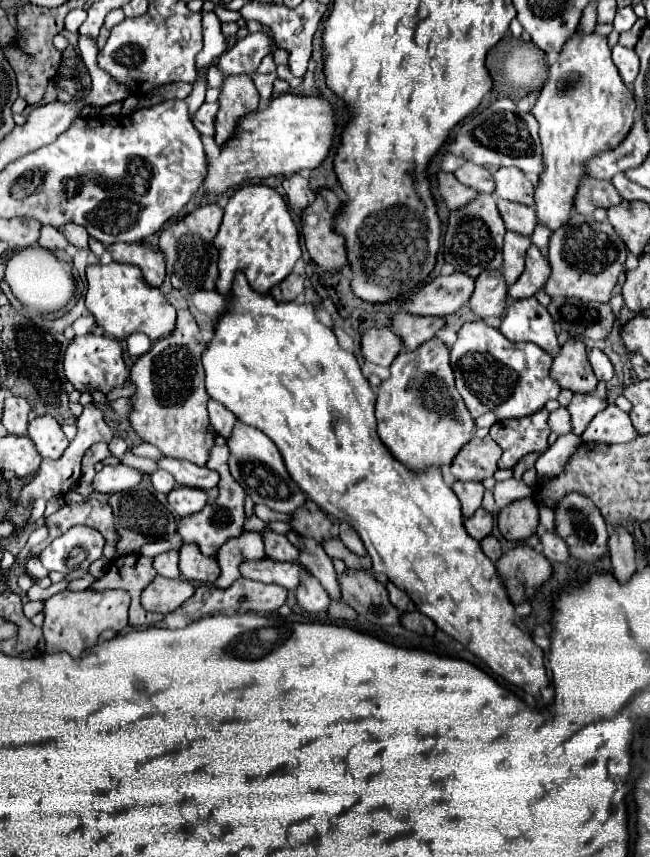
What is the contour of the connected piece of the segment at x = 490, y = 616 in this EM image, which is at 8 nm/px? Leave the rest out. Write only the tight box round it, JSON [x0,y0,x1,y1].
[203,274,549,696]

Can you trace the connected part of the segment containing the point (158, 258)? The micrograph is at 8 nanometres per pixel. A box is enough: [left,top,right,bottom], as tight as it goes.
[107,242,167,288]

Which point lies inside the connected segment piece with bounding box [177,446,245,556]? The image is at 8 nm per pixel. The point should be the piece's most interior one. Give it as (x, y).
(212, 527)

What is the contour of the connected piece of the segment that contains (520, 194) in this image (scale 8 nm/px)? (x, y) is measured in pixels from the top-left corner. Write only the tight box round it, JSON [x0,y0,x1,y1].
[493,168,535,206]

